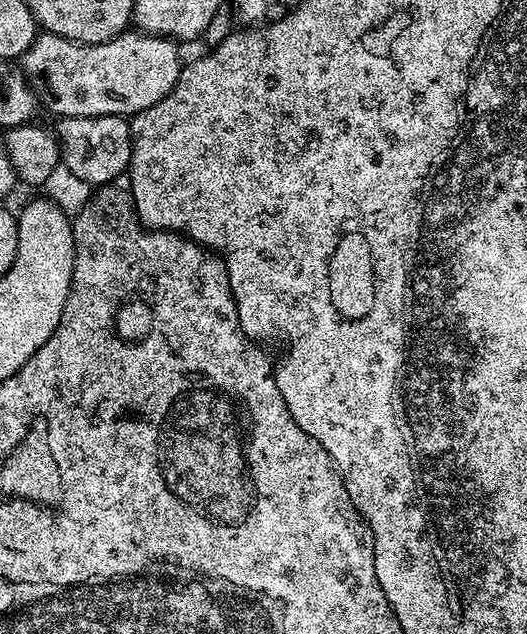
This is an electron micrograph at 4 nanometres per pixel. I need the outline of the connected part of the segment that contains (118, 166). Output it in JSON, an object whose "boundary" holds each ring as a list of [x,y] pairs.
{"boundary":[[[110,114],[96,118],[59,118],[57,137],[61,162],[93,188],[114,183],[128,173],[131,165],[131,123],[126,117]]]}

